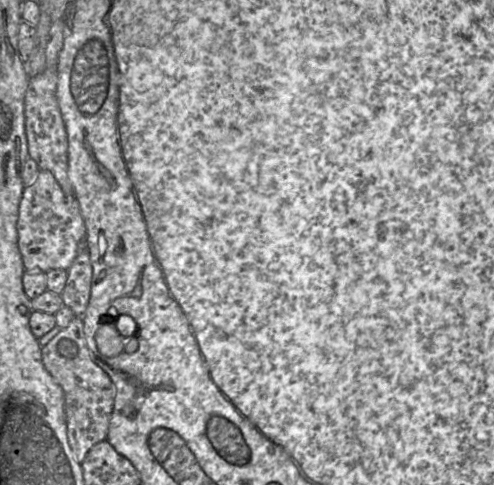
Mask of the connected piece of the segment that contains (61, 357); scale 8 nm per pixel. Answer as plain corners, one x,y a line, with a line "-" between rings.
75,317
42,347
41,354
44,367
63,389
67,438
75,460
81,465
89,450
107,439
115,386
108,374
92,359
86,344
82,317

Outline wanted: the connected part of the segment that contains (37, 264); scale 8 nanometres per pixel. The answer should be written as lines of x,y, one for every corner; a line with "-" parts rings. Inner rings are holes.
48,170
39,173
28,186
25,186
19,204
17,220
18,248
25,270
40,269
48,272
52,269
67,270
85,247
86,227
74,195
65,194

